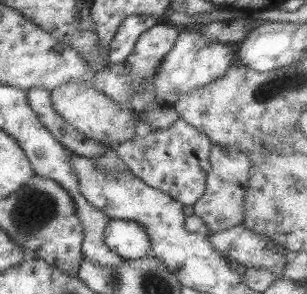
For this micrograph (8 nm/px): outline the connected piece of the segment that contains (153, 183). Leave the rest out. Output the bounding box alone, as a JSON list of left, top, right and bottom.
[115,118,213,206]

